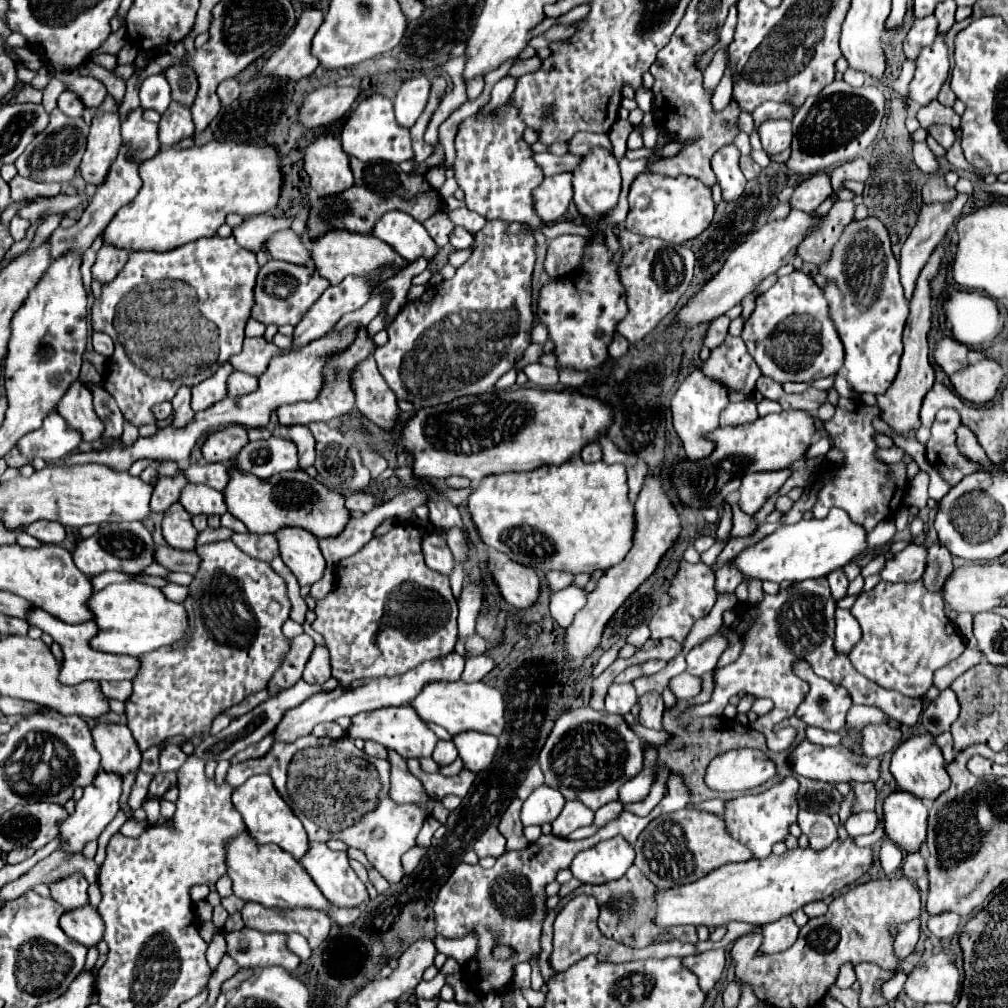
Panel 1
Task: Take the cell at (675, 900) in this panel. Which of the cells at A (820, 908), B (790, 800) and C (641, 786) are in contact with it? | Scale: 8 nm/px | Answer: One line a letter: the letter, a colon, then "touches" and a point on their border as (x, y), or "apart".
A: touches (811, 901)
B: touches (763, 857)
C: apart

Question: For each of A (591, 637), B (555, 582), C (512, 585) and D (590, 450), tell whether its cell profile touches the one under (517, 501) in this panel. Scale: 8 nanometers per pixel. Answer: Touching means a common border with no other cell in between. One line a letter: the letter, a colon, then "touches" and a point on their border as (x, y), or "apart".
A: touches (632, 539)
B: touches (560, 570)
C: touches (518, 562)
D: touches (590, 462)

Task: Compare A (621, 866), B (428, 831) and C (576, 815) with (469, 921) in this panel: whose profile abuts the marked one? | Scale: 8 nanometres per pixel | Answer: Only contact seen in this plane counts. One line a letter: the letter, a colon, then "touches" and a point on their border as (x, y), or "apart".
A: touches (581, 851)
B: apart
C: touches (558, 836)

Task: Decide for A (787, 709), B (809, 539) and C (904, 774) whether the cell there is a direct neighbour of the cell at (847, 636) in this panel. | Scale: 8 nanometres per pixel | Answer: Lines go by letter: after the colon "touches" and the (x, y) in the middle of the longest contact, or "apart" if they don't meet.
A: touches (834, 635)
B: apart
C: apart

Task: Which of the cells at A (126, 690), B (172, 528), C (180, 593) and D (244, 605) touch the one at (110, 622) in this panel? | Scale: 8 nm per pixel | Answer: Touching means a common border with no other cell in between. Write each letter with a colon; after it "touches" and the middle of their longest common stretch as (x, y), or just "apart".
A: apart
B: apart
C: touches (170, 598)
D: touches (176, 642)

